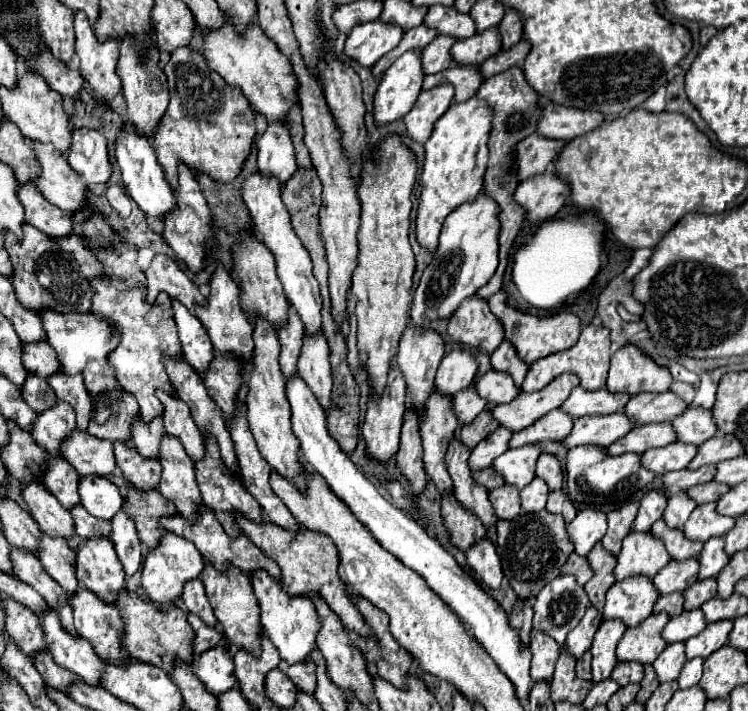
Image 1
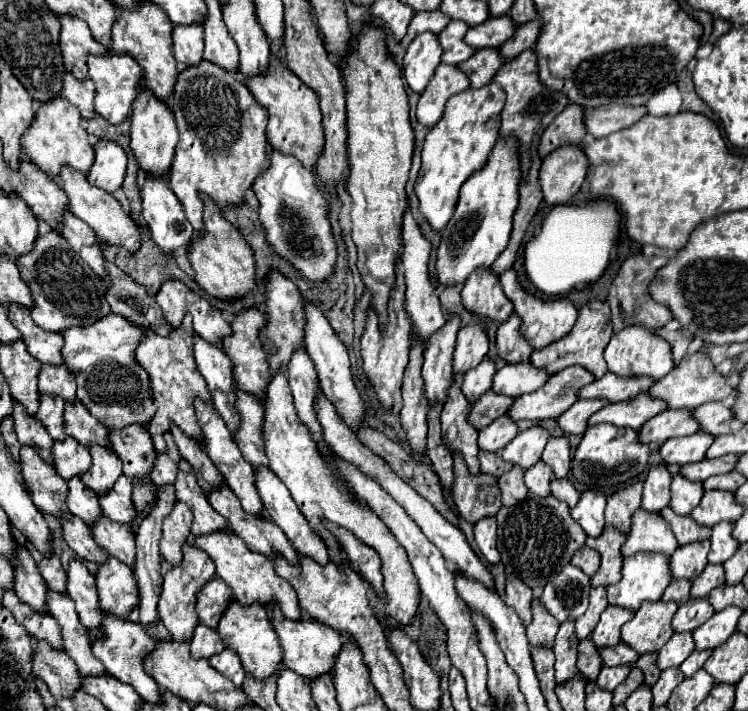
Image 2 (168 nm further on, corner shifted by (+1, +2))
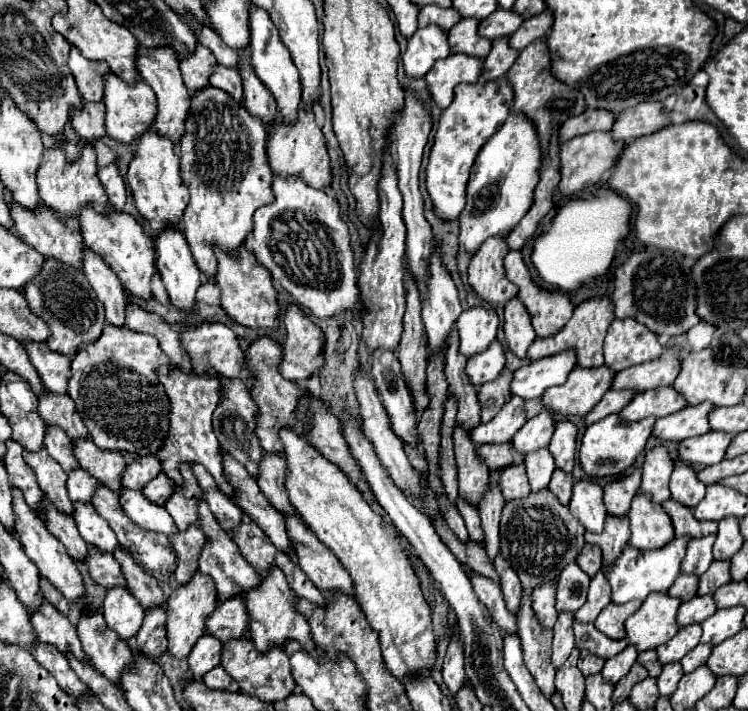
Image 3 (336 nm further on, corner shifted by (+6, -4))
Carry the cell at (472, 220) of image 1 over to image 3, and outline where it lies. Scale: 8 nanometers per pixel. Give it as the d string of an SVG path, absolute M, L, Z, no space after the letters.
M510 112L506 122L492 134L492 138L482 146L476 164L470 172L468 182L468 202L460 220L460 244L468 252L476 252L478 246L496 234L508 234L518 220L530 210L534 188L540 178L542 152L538 142L538 132L534 122L526 114Z

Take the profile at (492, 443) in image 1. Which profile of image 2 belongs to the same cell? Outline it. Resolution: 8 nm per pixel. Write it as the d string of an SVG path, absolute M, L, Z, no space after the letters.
M501 416L479 430L479 450L501 452L517 436L517 432L517 424L509 416Z

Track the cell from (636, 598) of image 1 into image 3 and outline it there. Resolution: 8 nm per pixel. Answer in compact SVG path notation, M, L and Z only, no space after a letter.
M688 536L674 538L668 546L662 546L662 550L638 550L628 544L622 554L604 570L612 586L612 600L616 604L624 604L630 600L644 600L650 592L666 592L680 574L680 562L686 554L688 540Z

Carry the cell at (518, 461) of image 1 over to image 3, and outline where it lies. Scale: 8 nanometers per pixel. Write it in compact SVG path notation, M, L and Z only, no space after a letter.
M542 410L534 418L526 420L526 424L514 434L512 446L520 450L522 454L528 454L530 450L538 450L542 446L548 446L552 434L554 434L554 418L548 410Z

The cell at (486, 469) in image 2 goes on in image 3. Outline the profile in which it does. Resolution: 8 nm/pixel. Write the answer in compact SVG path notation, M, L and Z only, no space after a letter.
M506 442L506 444L482 444L482 446L478 446L478 454L484 458L484 462L488 464L490 470L502 470L506 466L514 466L514 464L524 462L524 454L514 450L510 442Z

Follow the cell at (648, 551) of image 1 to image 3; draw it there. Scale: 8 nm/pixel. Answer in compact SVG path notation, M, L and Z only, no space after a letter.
M638 492L628 514L632 528L630 544L638 550L662 548L674 538L674 526L670 516L660 504L650 500L652 498L648 494Z

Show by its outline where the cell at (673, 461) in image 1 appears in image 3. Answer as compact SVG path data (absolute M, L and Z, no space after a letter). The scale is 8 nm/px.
M708 432L702 436L686 438L680 442L680 458L692 466L712 466L724 460L724 454L732 442L732 434Z

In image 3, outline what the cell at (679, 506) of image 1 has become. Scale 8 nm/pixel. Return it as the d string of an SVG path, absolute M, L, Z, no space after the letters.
M676 464L674 474L670 478L672 498L684 506L694 508L702 496L706 486L696 478L696 470L690 464Z

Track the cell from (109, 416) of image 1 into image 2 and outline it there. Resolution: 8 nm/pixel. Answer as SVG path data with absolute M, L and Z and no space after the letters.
M131 424L121 430L109 430L109 444L123 462L123 474L149 476L155 460L155 448L143 424Z

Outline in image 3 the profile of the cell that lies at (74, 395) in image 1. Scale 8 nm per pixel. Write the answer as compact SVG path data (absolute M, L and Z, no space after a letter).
M92 440L88 442L74 442L74 454L80 466L90 472L100 484L108 486L112 492L122 492L122 474L126 470L126 454L104 452L94 446Z

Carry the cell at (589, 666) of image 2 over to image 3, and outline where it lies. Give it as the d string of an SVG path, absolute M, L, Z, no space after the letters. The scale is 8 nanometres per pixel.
M582 650L582 652L580 652L580 658L578 658L578 668L580 668L580 672L582 672L584 676L590 676L590 674L598 674L598 672L602 670L604 662L606 662L604 658L594 656L594 654L590 654L588 650Z

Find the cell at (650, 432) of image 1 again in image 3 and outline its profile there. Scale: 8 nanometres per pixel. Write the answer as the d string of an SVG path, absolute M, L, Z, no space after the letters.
M702 402L698 406L688 406L672 416L664 416L656 420L654 426L654 436L660 440L686 440L692 436L702 436L706 432L710 432L710 422L708 422L708 414L714 408L714 404L710 402Z

